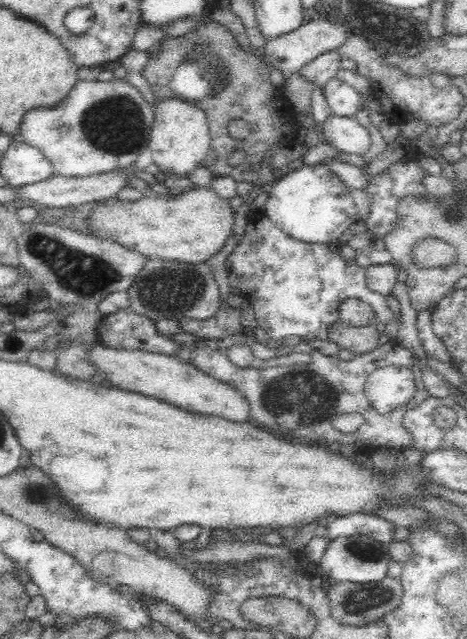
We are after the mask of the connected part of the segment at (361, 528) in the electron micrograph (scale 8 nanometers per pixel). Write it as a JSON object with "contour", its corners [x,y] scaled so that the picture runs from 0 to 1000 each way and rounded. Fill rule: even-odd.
{"contour":[[[747,803],[747,806],[730,806],[713,815],[704,815],[700,825],[692,828],[687,840],[709,850],[726,840],[786,837],[790,844],[833,853],[842,847],[842,831],[846,831],[846,822],[816,809],[786,806],[786,803]]]}

